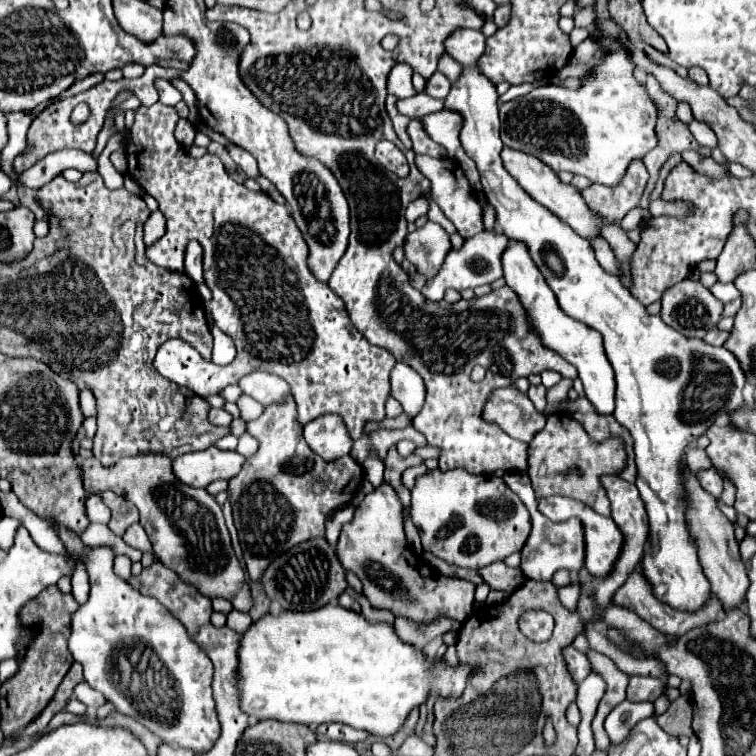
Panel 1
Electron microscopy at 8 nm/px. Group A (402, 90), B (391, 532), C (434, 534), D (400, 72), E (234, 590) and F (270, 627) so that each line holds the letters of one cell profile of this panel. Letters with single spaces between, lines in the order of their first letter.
A D
B
C
E
F

